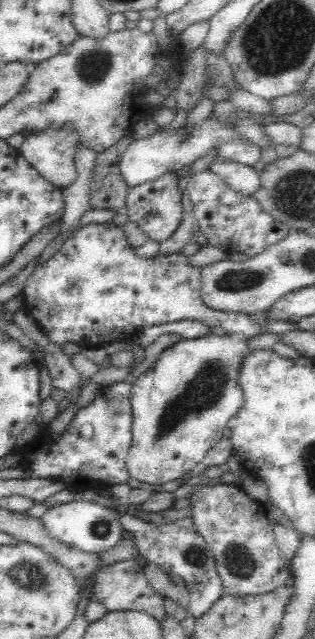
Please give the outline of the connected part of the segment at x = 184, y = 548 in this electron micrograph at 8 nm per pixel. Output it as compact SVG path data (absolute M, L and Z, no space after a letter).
M114 508L117 520L122 525L122 529L129 531L135 537L134 547L138 549L148 563L154 563L163 571L175 576L179 576L187 588L189 598L188 613L193 617L201 617L217 601L223 593L223 581L218 575L214 551L207 545L204 537L195 532L193 520L188 518L178 519L174 523L155 526L134 517L125 510Z

